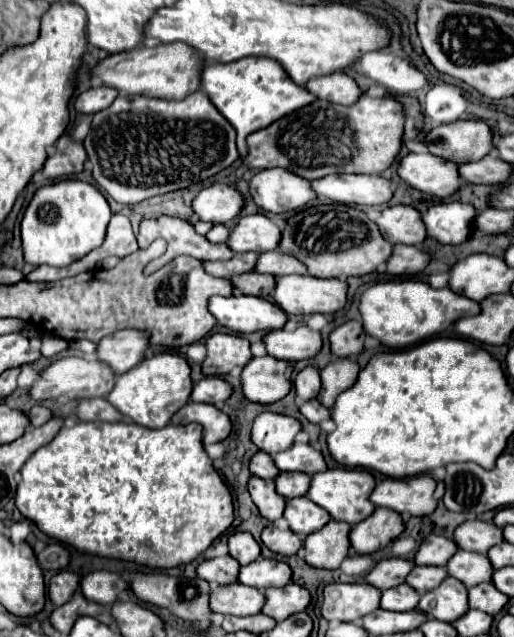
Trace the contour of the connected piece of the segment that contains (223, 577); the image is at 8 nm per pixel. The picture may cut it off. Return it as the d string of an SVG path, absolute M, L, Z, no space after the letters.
M215 557L215 559L207 559L197 567L197 575L209 583L221 583L221 585L231 585L237 583L239 577L239 563L231 557Z

